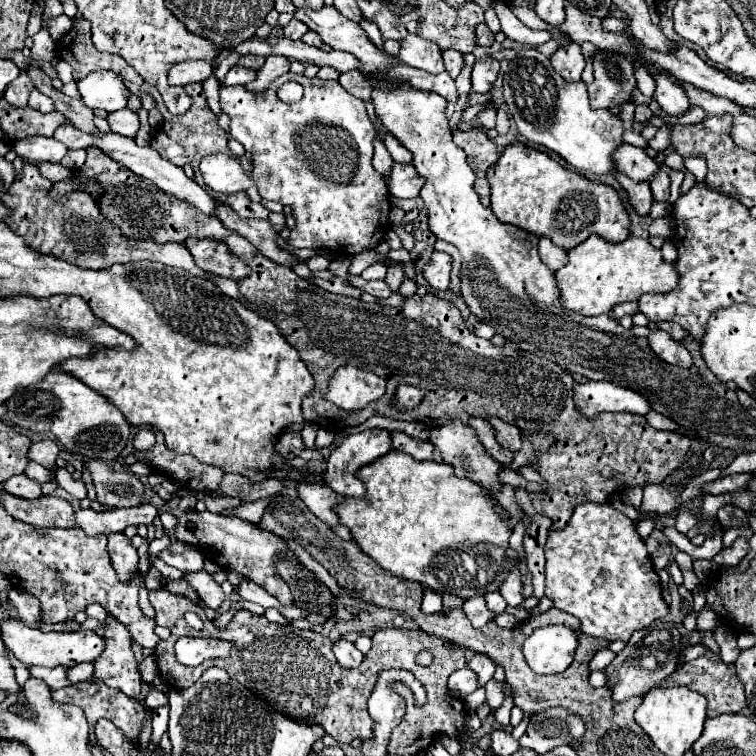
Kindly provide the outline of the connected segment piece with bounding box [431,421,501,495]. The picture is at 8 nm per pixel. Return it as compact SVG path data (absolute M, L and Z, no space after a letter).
M451 421L451 425L443 425L441 429L431 431L431 443L441 451L443 461L455 467L455 475L481 483L483 489L487 489L491 495L501 487L501 481L497 479L497 471L501 469L501 465L485 453L481 443L475 439L475 431L471 427L459 425L459 421Z

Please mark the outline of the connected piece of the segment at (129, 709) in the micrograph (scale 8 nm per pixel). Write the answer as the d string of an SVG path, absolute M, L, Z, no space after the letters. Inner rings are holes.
M89 679L89 681L81 681L81 683L77 683L77 685L73 685L73 687L67 687L67 689L57 689L57 691L53 691L53 697L55 697L57 701L63 701L63 703L75 703L75 705L79 705L79 707L85 711L87 721L89 721L89 727L91 727L91 737L89 737L89 743L91 743L91 745L95 745L93 727L95 727L95 723L97 723L101 717L113 721L113 723L125 733L125 737L127 737L133 745L137 745L139 739L141 739L141 733L143 733L145 719L147 719L147 715L149 715L149 711L145 709L145 705L143 705L141 701L137 701L137 699L133 699L133 697L127 697L121 689L113 689L113 687L105 685L101 679Z

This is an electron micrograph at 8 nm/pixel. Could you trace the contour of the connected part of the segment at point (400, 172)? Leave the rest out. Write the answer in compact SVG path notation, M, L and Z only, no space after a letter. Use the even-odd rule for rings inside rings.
M393 163L387 181L389 181L389 193L401 199L415 199L423 185L411 163Z

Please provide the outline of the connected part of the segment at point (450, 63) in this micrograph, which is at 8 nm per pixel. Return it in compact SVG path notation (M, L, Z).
M445 49L443 51L443 61L445 61L445 71L455 79L459 73L461 73L461 69L463 69L463 55L459 53L459 51L455 51L455 49Z

